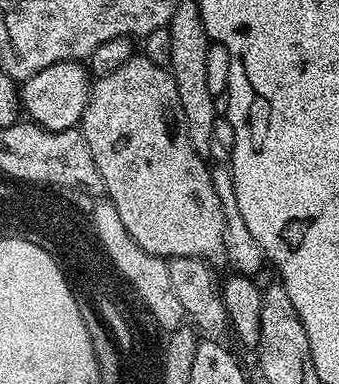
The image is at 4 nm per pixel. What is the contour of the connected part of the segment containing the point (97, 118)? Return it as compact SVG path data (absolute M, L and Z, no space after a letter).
M137 53L134 54L132 59L127 60L123 65L119 65L119 69L115 69L115 73L107 73L100 76L90 86L89 100L85 106L79 130L87 141L87 149L91 149L91 157L95 157L95 169L99 169L101 181L109 181L106 187L103 188L108 202L119 203L119 201L125 201L125 205L131 207L129 211L133 215L133 232L129 236L133 238L135 245L139 245L139 249L143 249L152 255L173 251L169 253L180 253L182 256L191 259L204 259L206 261L214 261L213 259L217 258L220 260L224 256L225 218L223 217L223 205L219 205L219 193L215 193L213 172L210 164L205 164L206 160L191 145L189 134L185 128L185 118L181 115L179 93L175 89L175 81L172 74L166 68L156 67L154 63L145 59L144 54Z

